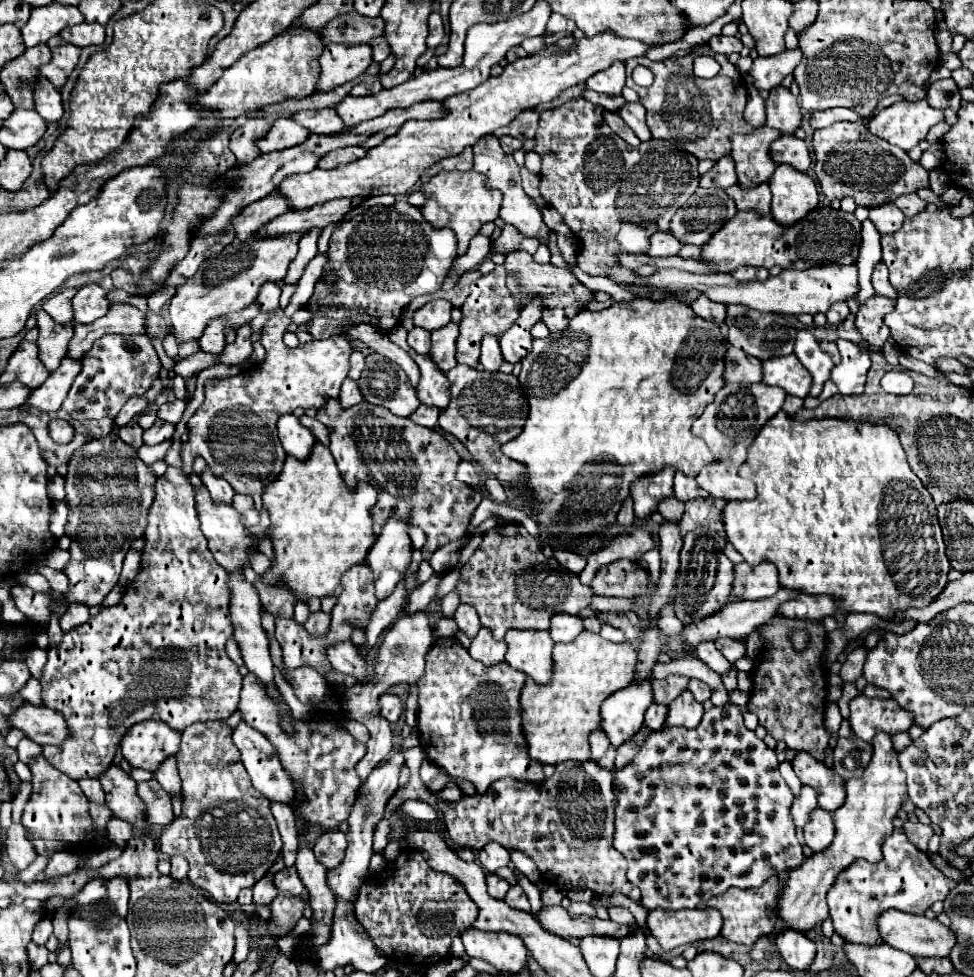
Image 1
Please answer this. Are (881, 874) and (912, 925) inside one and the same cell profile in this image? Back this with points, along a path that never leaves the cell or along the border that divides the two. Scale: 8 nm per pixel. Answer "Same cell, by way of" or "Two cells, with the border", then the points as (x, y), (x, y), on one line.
Two cells, with the border (883, 942), (883, 940), (880, 938), (879, 928), (877, 925), (878, 916), (883, 911), (888, 911), (889, 909), (898, 909), (910, 914), (924, 915)

